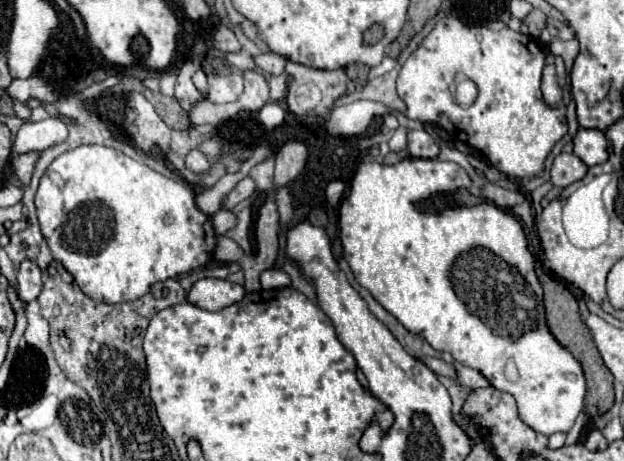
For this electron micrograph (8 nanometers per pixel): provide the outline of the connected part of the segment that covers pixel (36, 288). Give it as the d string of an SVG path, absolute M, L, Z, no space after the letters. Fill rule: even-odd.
M24 259L18 269L18 297L22 303L30 303L38 299L42 291L42 273L34 261Z

